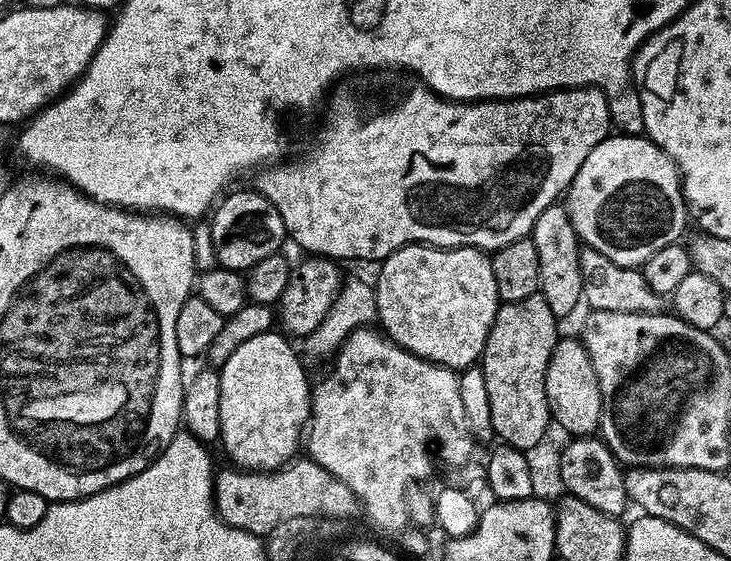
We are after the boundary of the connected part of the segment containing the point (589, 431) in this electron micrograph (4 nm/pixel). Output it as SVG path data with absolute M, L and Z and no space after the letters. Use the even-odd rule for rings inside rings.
M561 339L552 351L550 366L546 370L546 398L551 419L565 427L573 437L591 436L599 429L602 410L600 387L590 354L579 339Z

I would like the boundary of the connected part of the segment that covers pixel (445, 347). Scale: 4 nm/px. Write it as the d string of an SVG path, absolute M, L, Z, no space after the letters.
M404 244L398 250L391 252L387 258L379 261L378 268L380 268L380 273L377 274L376 280L374 279L376 301L378 302L378 324L386 333L388 339L392 340L400 348L405 348L407 352L413 352L416 356L421 356L423 360L429 360L435 364L440 364L444 368L453 370L471 368L483 357L488 335L494 326L496 311L500 309L502 301L498 294L491 259L481 249L437 248L430 244Z

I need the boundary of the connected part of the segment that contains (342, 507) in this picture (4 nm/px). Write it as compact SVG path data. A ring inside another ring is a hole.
M311 458L293 459L275 472L253 472L241 470L235 466L227 466L215 473L212 485L212 494L216 506L216 513L220 519L230 526L241 528L247 532L253 532L255 536L264 538L275 528L291 525L293 522L304 522L307 516L333 516L333 521L342 522L347 516L358 512L356 495L338 478L334 478L322 466L318 466Z

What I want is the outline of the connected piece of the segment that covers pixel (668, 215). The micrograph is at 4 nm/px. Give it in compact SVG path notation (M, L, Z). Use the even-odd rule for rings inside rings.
M612 134L594 146L594 150L586 154L586 162L582 162L566 193L566 207L577 237L587 247L606 254L610 262L618 262L627 268L640 268L651 256L658 254L662 246L677 243L688 216L690 220L682 177L676 165L662 149L640 134Z

